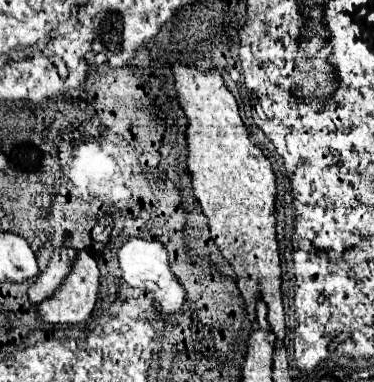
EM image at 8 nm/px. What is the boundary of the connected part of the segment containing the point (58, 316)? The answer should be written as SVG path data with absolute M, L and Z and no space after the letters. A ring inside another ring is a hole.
M79 250L77 258L75 258L75 262L71 266L71 272L65 276L65 280L53 292L53 296L49 296L43 302L35 304L35 312L37 312L37 316L43 322L49 322L49 324L81 324L81 322L85 322L91 316L91 312L95 308L97 288L99 288L99 268L97 268L97 262L95 262L91 252Z

